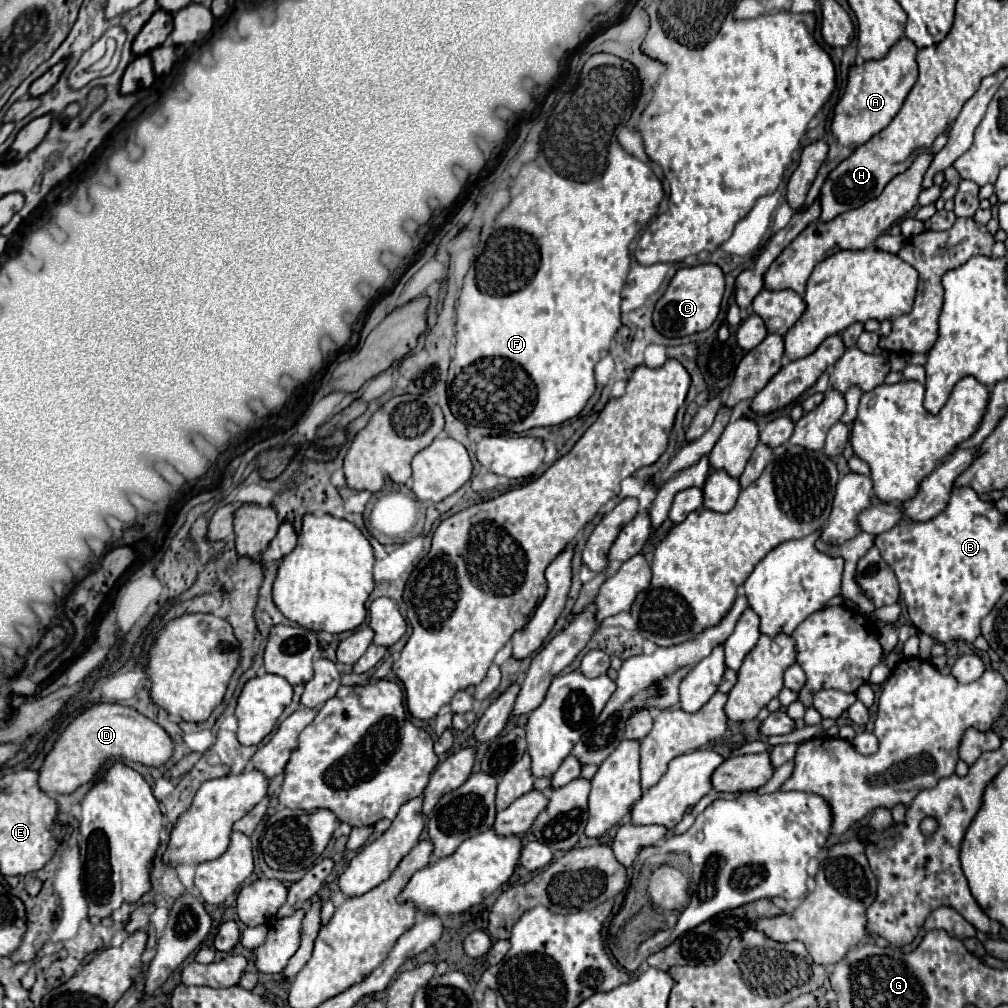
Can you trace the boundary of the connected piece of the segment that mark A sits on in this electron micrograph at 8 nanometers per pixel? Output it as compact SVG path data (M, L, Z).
M901 38L885 58L881 60L867 60L861 66L853 66L849 72L849 82L843 98L835 106L835 116L831 122L831 132L829 132L829 156L827 162L823 162L809 194L807 194L807 204L809 206L821 192L821 186L827 178L827 174L837 168L845 158L849 158L857 146L865 144L871 136L879 134L901 110L909 90L917 82L917 46L909 38Z

